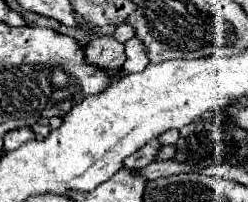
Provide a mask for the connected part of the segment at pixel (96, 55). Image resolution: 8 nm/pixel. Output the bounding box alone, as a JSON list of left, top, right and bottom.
[86,37,124,71]

